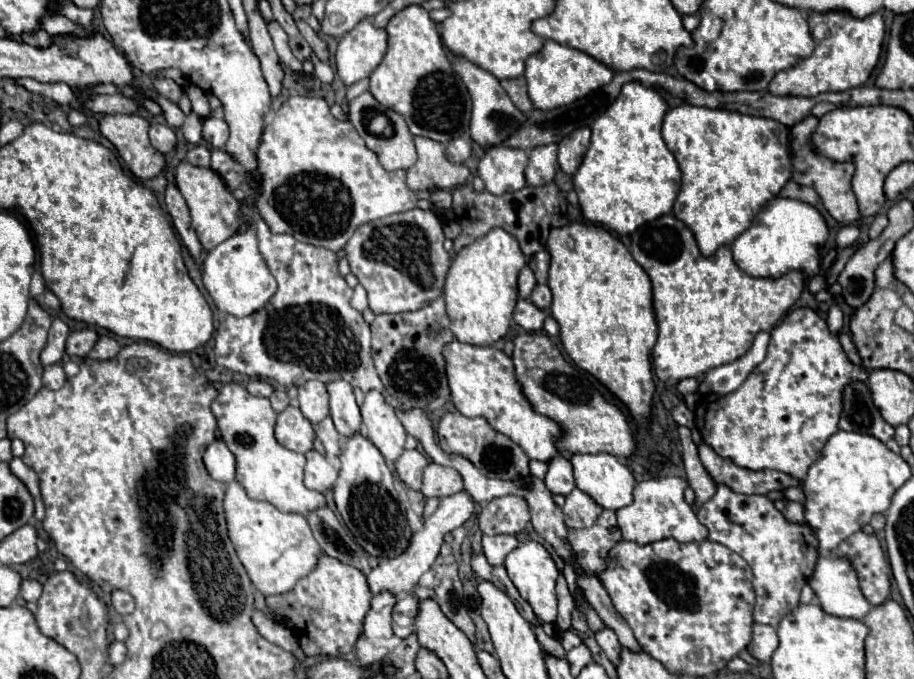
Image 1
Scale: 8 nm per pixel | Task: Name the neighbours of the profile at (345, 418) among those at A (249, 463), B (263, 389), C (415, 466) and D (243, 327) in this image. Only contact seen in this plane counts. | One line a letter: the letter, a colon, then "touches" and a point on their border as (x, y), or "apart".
A: apart
B: apart
C: apart
D: touches (341, 379)

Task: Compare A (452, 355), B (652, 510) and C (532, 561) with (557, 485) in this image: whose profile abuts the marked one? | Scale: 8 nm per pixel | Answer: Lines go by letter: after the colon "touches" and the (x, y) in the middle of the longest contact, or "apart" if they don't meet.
A: touches (553, 456)
B: apart
C: apart

